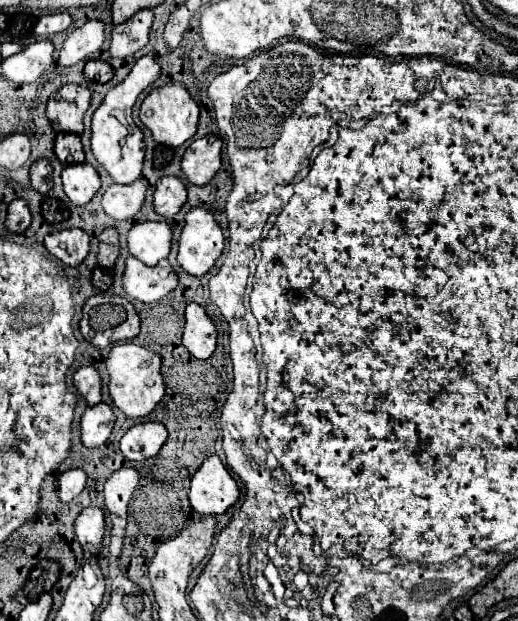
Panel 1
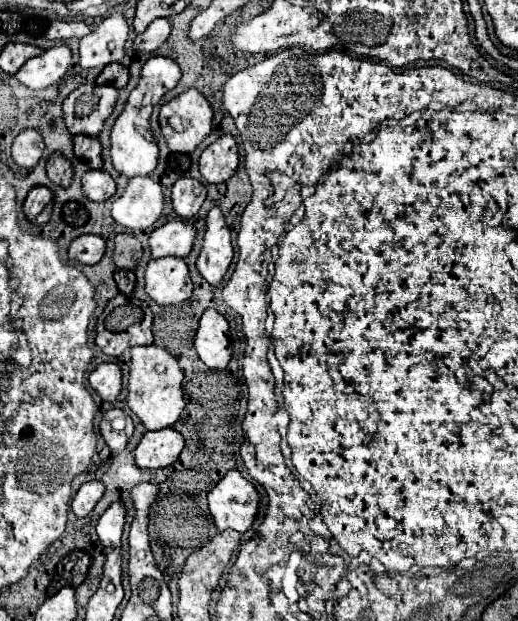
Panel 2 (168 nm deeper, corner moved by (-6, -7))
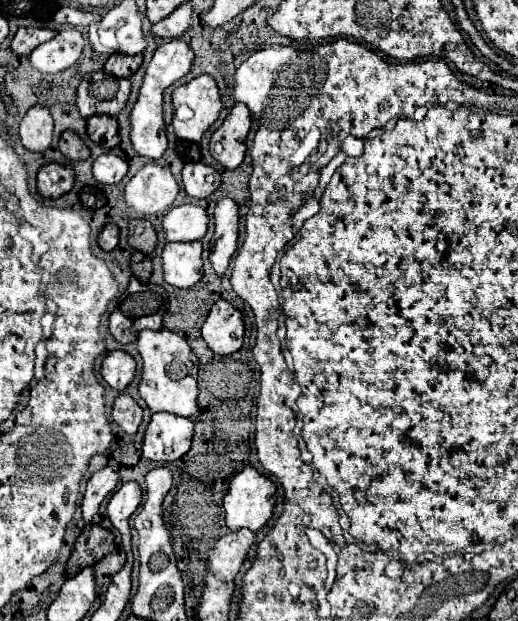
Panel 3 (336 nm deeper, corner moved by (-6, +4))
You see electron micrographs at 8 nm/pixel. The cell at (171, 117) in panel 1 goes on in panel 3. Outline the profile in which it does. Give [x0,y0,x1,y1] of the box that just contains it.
[173,74,221,140]

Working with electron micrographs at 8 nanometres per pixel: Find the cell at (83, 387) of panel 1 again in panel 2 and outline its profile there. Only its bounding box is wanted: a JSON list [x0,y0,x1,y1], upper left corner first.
[89,363,121,403]

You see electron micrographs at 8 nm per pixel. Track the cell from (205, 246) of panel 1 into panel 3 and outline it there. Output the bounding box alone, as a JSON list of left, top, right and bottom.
[209,198,239,276]

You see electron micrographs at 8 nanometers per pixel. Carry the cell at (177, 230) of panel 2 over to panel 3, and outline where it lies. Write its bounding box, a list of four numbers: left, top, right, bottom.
[163,204,207,242]

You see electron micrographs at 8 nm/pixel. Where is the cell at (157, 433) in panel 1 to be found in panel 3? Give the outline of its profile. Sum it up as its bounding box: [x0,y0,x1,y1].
[143,414,193,462]

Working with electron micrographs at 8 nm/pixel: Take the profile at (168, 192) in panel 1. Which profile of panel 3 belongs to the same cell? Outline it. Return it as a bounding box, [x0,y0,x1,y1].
[181,162,221,198]

